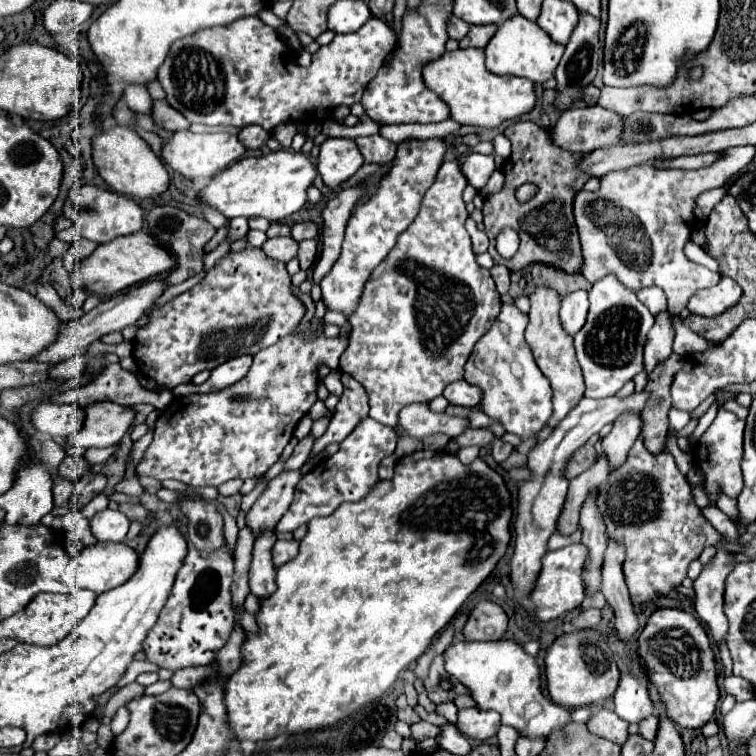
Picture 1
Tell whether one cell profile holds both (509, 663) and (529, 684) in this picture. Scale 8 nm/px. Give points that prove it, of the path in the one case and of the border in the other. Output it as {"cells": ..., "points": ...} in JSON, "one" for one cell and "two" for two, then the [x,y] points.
{"cells":"one","points":[[521,673]]}

